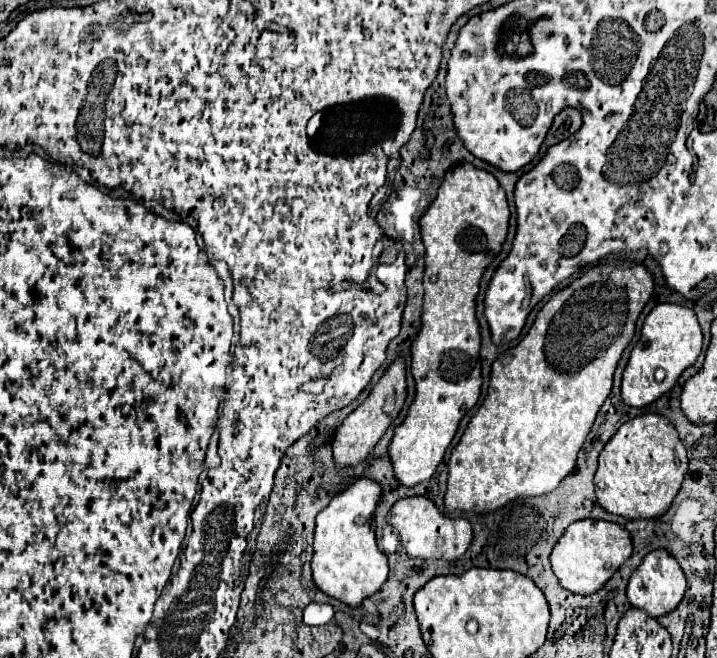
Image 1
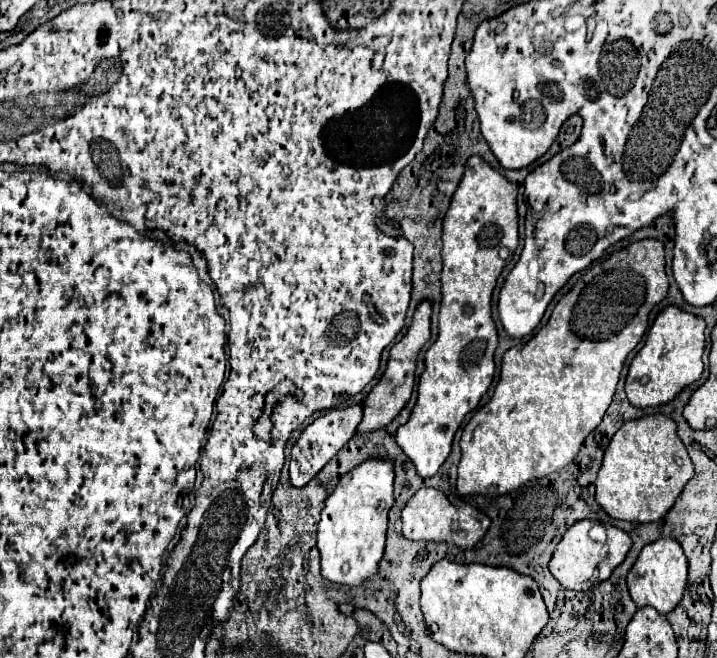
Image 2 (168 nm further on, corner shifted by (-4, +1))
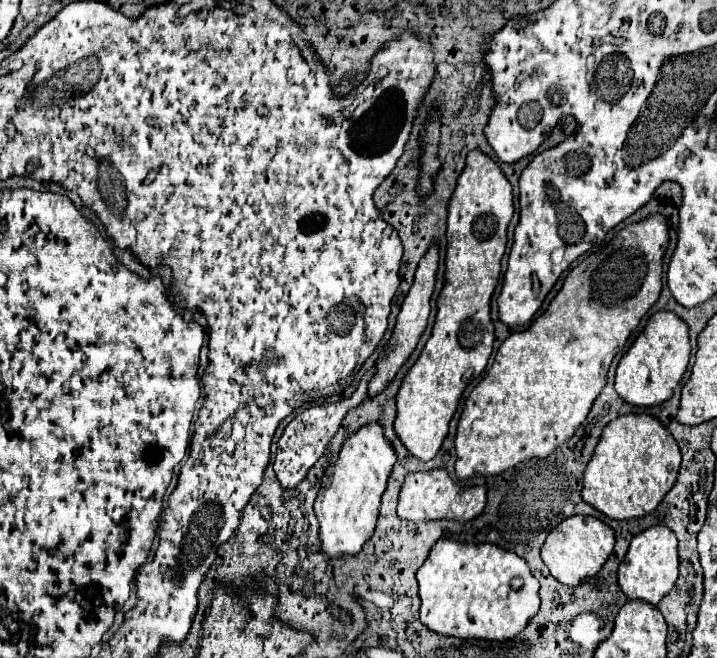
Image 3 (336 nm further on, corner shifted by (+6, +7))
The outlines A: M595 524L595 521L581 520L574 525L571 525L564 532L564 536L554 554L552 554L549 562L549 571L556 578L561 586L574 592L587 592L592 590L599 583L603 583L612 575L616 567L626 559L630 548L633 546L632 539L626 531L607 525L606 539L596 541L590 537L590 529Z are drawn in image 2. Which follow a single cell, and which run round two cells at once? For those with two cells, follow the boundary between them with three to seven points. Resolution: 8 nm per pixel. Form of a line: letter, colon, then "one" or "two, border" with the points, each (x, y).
A: one

